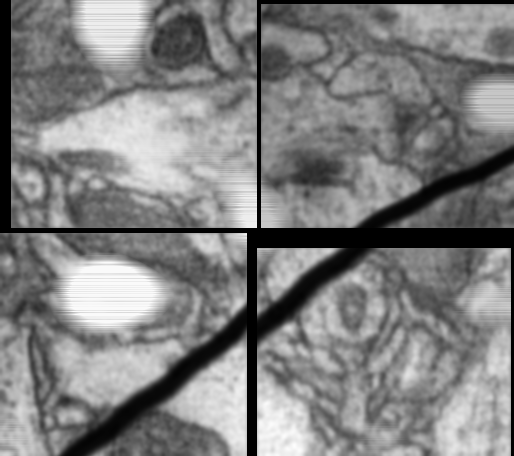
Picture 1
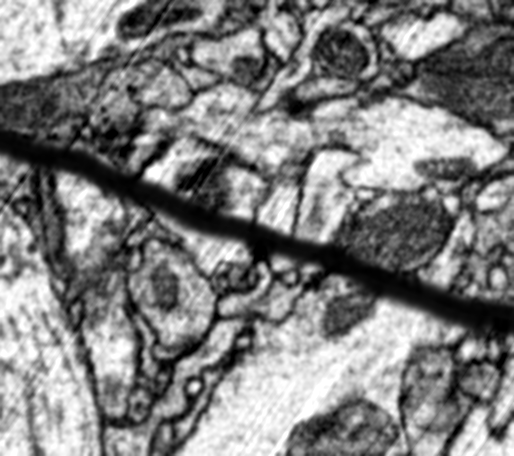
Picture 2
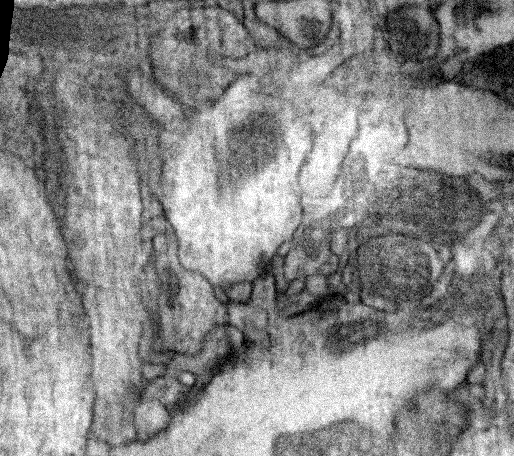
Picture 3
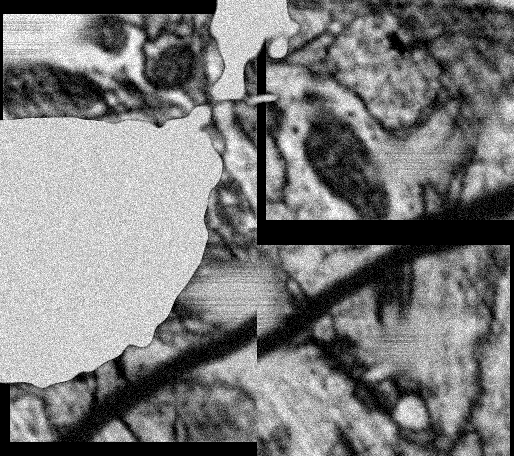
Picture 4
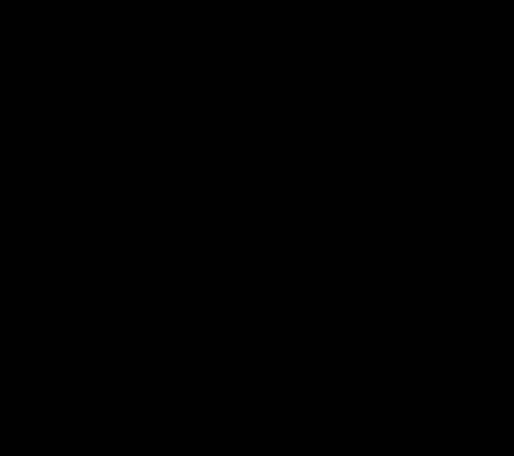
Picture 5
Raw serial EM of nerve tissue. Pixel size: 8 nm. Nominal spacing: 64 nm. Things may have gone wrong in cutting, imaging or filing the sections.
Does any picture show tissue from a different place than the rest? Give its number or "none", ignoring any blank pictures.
none

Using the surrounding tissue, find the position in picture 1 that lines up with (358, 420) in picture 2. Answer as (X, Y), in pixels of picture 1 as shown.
(156, 429)

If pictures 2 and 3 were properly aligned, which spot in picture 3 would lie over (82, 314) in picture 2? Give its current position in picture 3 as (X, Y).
(86, 293)

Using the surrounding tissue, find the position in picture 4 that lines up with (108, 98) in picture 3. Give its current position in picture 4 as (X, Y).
(487, 119)

